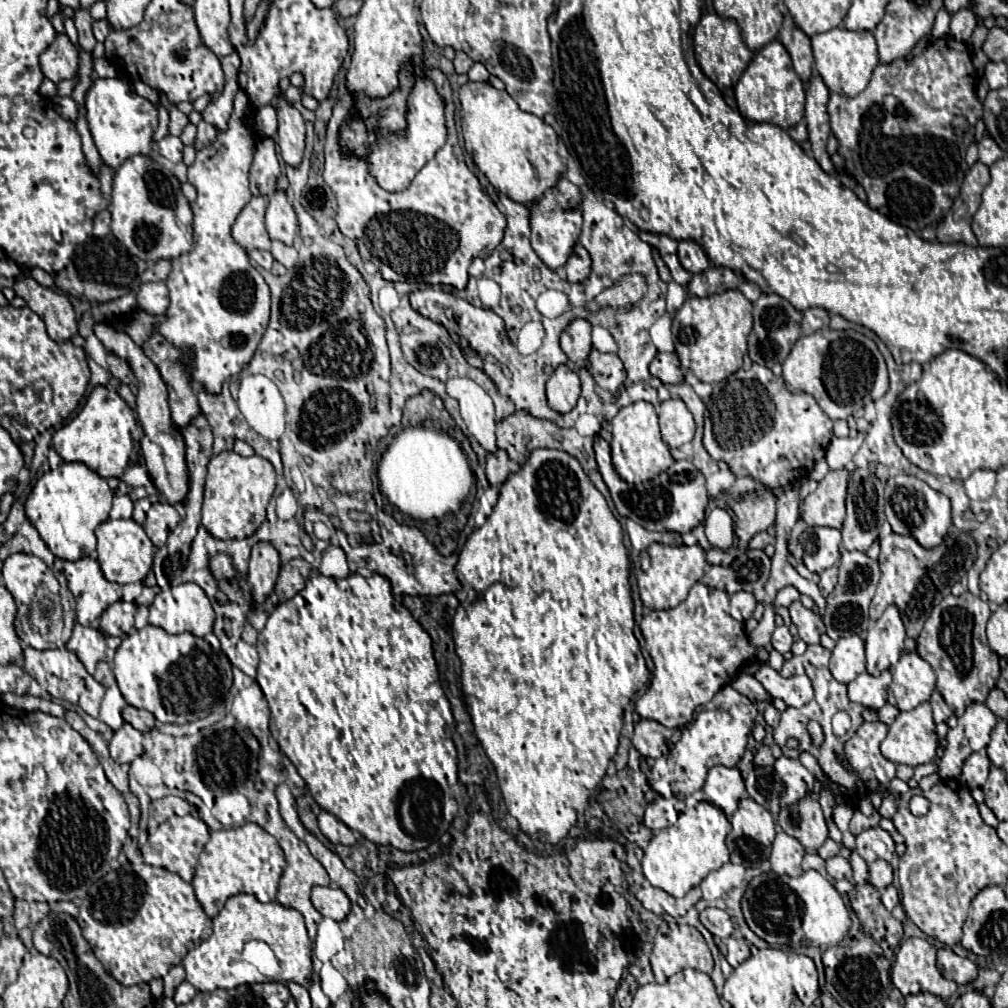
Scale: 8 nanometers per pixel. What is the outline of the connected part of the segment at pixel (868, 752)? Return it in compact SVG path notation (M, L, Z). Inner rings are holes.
M863 723L844 745L845 757L855 766L857 775L863 781L877 777L881 783L887 783L895 777L897 765L893 761L887 761L879 751L879 743L885 739L885 735L885 723Z

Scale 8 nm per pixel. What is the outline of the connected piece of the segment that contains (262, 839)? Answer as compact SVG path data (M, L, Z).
M245 823L235 829L211 831L199 865L193 877L193 889L209 917L215 917L225 901L237 893L255 895L261 903L273 901L277 895L281 873L285 869L285 855L275 837L255 823Z

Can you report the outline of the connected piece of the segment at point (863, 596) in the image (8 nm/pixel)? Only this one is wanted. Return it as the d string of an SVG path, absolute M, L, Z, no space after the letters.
M841 551L839 581L827 597L827 609L823 615L823 623L825 623L827 635L831 639L837 641L841 637L861 633L869 627L869 603L873 599L877 581L879 581L879 563L877 561L869 559L861 551Z

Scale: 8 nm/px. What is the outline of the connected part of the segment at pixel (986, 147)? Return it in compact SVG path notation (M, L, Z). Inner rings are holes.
M983 137L981 141L979 141L979 145L977 145L977 149L979 149L979 161L983 163L983 165L993 165L997 159L1001 159L1001 149L999 149L999 145L991 139L991 137Z

